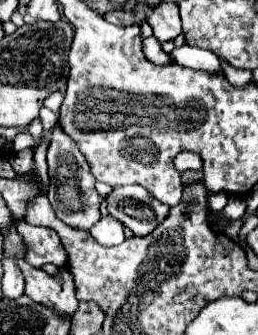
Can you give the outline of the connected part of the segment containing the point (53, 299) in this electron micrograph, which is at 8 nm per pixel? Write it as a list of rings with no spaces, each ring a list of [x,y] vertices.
[[[17,260],[17,268],[23,272],[25,278],[25,294],[47,308],[53,308],[59,314],[73,314],[79,306],[75,298],[75,282],[69,270],[47,274],[41,268],[33,268],[25,260]]]

